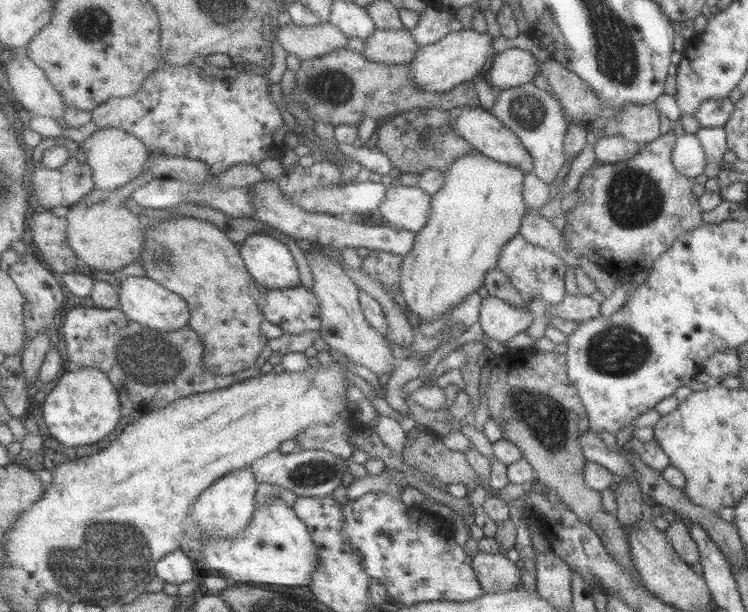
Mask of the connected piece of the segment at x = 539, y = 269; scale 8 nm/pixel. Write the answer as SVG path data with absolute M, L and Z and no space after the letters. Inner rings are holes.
M520 238L508 241L497 264L497 267L508 275L512 286L518 290L527 303L533 298L543 300L545 308L562 302L566 296L564 277L567 266L568 261L550 249L533 245Z

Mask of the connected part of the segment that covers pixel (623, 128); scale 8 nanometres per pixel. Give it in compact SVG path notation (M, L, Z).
M626 104L622 112L600 128L600 134L620 135L640 144L654 142L661 135L658 115L654 104Z

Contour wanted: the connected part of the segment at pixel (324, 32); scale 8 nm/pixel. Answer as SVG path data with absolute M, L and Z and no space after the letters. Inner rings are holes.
M291 22L280 28L276 35L289 54L302 60L326 57L339 48L348 48L352 37L332 22L320 22L314 26Z

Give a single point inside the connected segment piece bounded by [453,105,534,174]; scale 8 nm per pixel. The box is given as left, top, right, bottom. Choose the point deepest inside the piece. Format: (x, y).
(483, 130)

